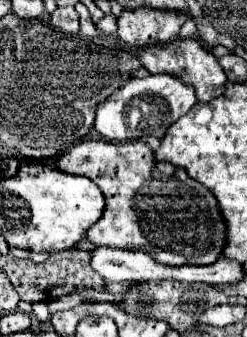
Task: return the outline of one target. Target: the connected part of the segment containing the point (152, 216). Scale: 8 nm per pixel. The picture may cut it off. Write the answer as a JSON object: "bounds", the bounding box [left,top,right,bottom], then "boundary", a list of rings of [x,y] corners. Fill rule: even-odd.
{"bounds":[55,140,225,266],"boundary":[[[83,140],[61,158],[57,158],[55,166],[67,174],[87,176],[101,188],[105,196],[103,216],[85,234],[85,238],[95,246],[129,248],[129,252],[149,252],[149,256],[153,256],[157,262],[169,266],[211,264],[221,256],[225,244],[225,222],[221,220],[215,196],[203,184],[189,178],[185,170],[175,168],[173,164],[155,162],[153,152],[145,140],[121,144],[105,140]]]}

